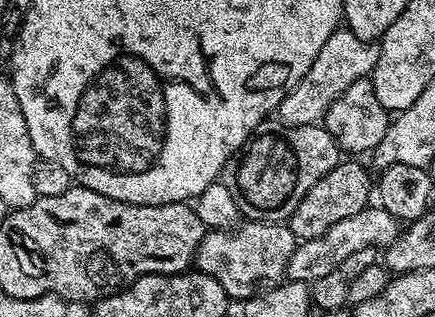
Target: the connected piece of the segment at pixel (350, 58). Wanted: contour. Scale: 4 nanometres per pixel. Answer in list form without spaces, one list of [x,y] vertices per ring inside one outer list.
[[[337,29],[330,41],[322,45],[318,57],[314,57],[314,65],[306,69],[302,81],[298,81],[294,90],[281,101],[278,108],[279,122],[288,127],[319,124],[332,102],[342,97],[342,93],[346,93],[346,89],[354,85],[354,81],[371,76],[372,70],[378,65],[379,52],[380,48],[376,43],[362,41],[362,37],[354,37],[354,33],[347,29]]]

